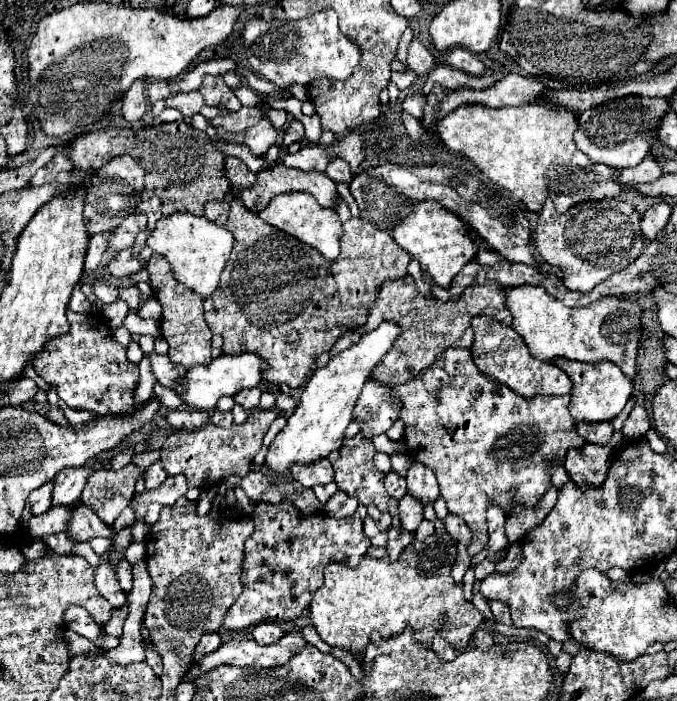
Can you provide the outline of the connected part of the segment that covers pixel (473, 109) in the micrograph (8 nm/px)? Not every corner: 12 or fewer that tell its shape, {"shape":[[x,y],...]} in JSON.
{"shape":[[460,105],[458,157],[540,211],[620,195],[566,109]]}

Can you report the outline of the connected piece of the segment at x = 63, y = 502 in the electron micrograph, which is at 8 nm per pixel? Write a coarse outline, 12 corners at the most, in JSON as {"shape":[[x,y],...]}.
{"shape":[[90,467],[64,469],[54,479],[52,507],[80,501]]}

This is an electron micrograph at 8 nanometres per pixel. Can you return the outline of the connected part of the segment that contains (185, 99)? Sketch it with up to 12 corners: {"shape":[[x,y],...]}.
{"shape":[[200,91],[178,93],[166,107],[178,109],[186,119],[206,105]]}

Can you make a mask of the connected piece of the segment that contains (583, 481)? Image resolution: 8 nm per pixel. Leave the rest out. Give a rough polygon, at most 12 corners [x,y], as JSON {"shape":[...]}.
{"shape":[[621,430],[607,445],[570,449],[566,471],[578,489],[606,481]]}

